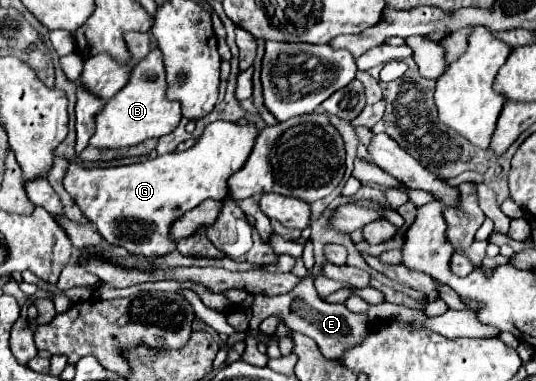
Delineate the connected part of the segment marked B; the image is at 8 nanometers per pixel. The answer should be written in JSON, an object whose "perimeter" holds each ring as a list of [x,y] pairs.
{"perimeter":[[[155,48],[141,62],[135,64],[129,84],[107,102],[107,106],[97,118],[97,130],[89,144],[95,148],[125,148],[125,146],[135,146],[147,138],[161,138],[171,134],[179,126],[181,108],[179,102],[167,100],[165,92],[167,92],[167,80],[165,80],[163,54],[159,48]]]}

